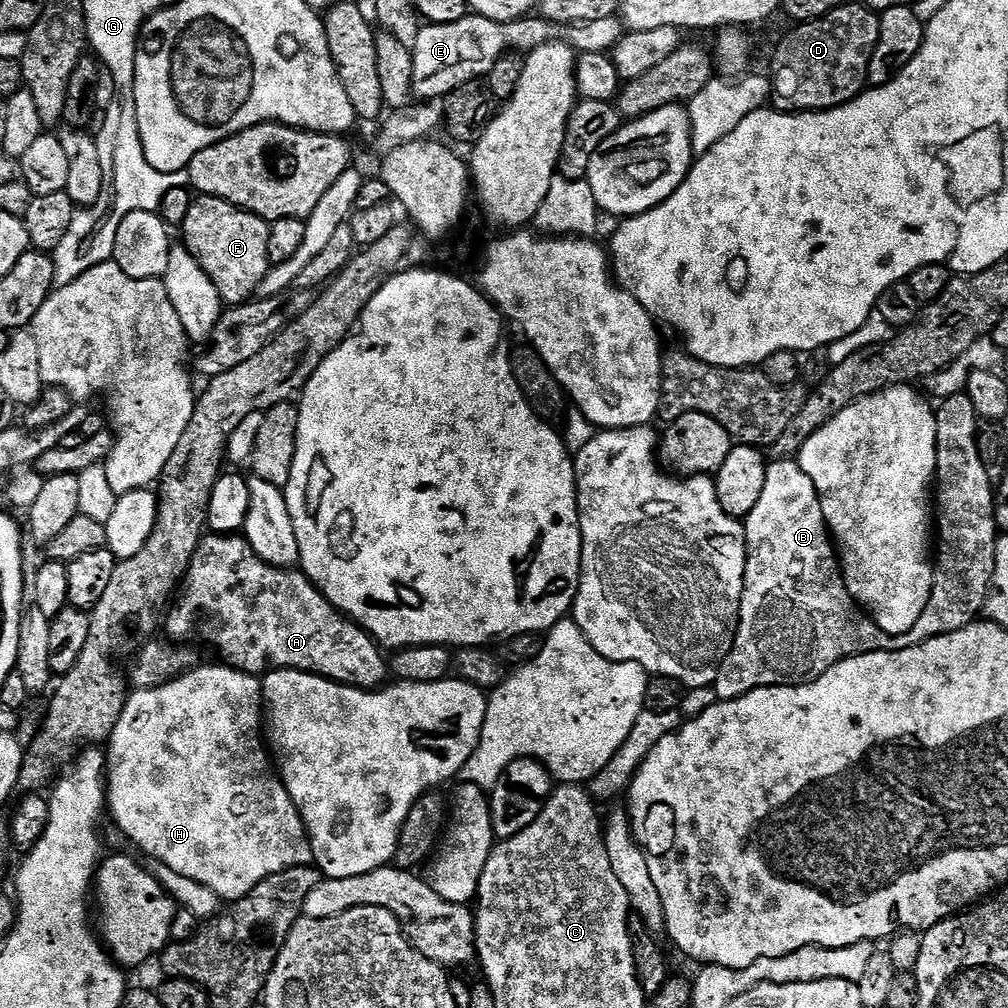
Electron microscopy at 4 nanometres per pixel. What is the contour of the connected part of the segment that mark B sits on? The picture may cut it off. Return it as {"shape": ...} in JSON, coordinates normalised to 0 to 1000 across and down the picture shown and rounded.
{"shape":[[[958,391],[952,393],[940,393],[934,399],[933,405],[928,406],[929,426],[931,427],[931,435],[929,436],[929,474],[927,477],[927,528],[933,531],[934,540],[928,541],[927,548],[927,566],[929,572],[925,578],[925,588],[923,589],[923,597],[919,597],[919,605],[915,605],[915,613],[911,613],[911,617],[907,617],[907,621],[898,629],[898,631],[884,631],[876,627],[874,623],[869,622],[869,618],[864,611],[858,609],[853,600],[845,594],[840,581],[835,574],[835,564],[831,555],[830,545],[827,543],[827,537],[821,527],[821,520],[817,517],[815,510],[815,502],[813,495],[810,489],[808,478],[804,478],[804,474],[794,465],[793,459],[786,454],[770,454],[762,460],[762,469],[760,470],[760,482],[756,482],[756,494],[752,494],[752,502],[748,502],[748,506],[744,506],[744,510],[737,517],[738,533],[742,539],[742,557],[740,558],[740,569],[738,570],[738,584],[736,585],[736,593],[734,594],[734,615],[730,619],[730,636],[724,645],[724,649],[716,657],[716,661],[710,670],[710,678],[708,680],[709,693],[727,694],[733,690],[738,690],[742,687],[747,687],[749,683],[763,683],[764,681],[776,681],[777,679],[802,679],[806,675],[810,675],[815,669],[819,669],[819,665],[823,665],[823,661],[827,661],[831,657],[835,657],[844,651],[854,651],[860,647],[886,647],[892,643],[901,643],[905,639],[914,639],[916,635],[922,635],[928,631],[935,629],[942,629],[946,625],[954,625],[958,620],[965,618],[969,614],[968,611],[980,598],[980,582],[984,579],[984,570],[986,569],[986,558],[988,557],[988,537],[990,535],[990,525],[988,523],[988,490],[986,487],[986,473],[980,469],[978,462],[972,453],[970,446],[970,414],[966,407],[966,399],[962,399],[962,395]]]}

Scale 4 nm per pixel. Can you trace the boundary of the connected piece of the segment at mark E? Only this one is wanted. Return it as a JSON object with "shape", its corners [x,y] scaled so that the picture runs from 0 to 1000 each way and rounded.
{"shape":[[[461,14],[454,22],[422,23],[408,48],[409,90],[414,96],[429,101],[439,97],[459,83],[483,76],[485,69],[500,56],[523,54],[557,39],[557,29],[539,18],[517,18],[496,24],[481,16]]]}

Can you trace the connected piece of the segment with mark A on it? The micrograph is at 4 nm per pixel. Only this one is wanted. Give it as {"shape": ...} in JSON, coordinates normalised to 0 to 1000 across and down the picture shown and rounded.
{"shape":[[[206,530],[198,537],[194,544],[192,554],[187,563],[187,570],[181,576],[178,584],[179,600],[167,611],[167,619],[171,622],[171,627],[176,636],[184,641],[199,641],[203,639],[206,643],[215,643],[223,660],[234,663],[238,667],[249,667],[251,669],[265,669],[276,663],[295,663],[297,667],[310,667],[313,671],[321,671],[325,675],[333,675],[336,679],[344,679],[347,683],[364,683],[372,685],[382,678],[387,671],[387,659],[382,648],[378,646],[372,635],[346,612],[342,611],[336,603],[331,602],[328,597],[321,592],[320,587],[302,570],[298,565],[287,565],[285,563],[273,563],[270,560],[257,556],[252,550],[252,546],[246,541],[245,536],[238,530]]]}

